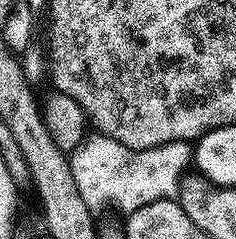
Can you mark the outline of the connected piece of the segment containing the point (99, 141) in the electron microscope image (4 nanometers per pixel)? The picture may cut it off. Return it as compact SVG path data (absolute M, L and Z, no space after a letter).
M91 134L73 153L73 182L77 182L77 190L91 209L97 210L103 204L117 204L130 214L151 202L178 197L185 172L183 167L187 163L190 165L192 160L193 148L187 142L133 150L108 136Z

